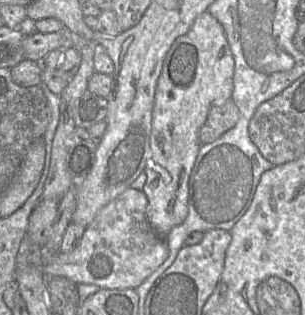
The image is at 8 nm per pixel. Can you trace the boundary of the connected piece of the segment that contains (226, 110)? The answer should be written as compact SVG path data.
M230 98L211 106L207 119L199 131L201 144L212 143L233 128L240 118L240 111Z

